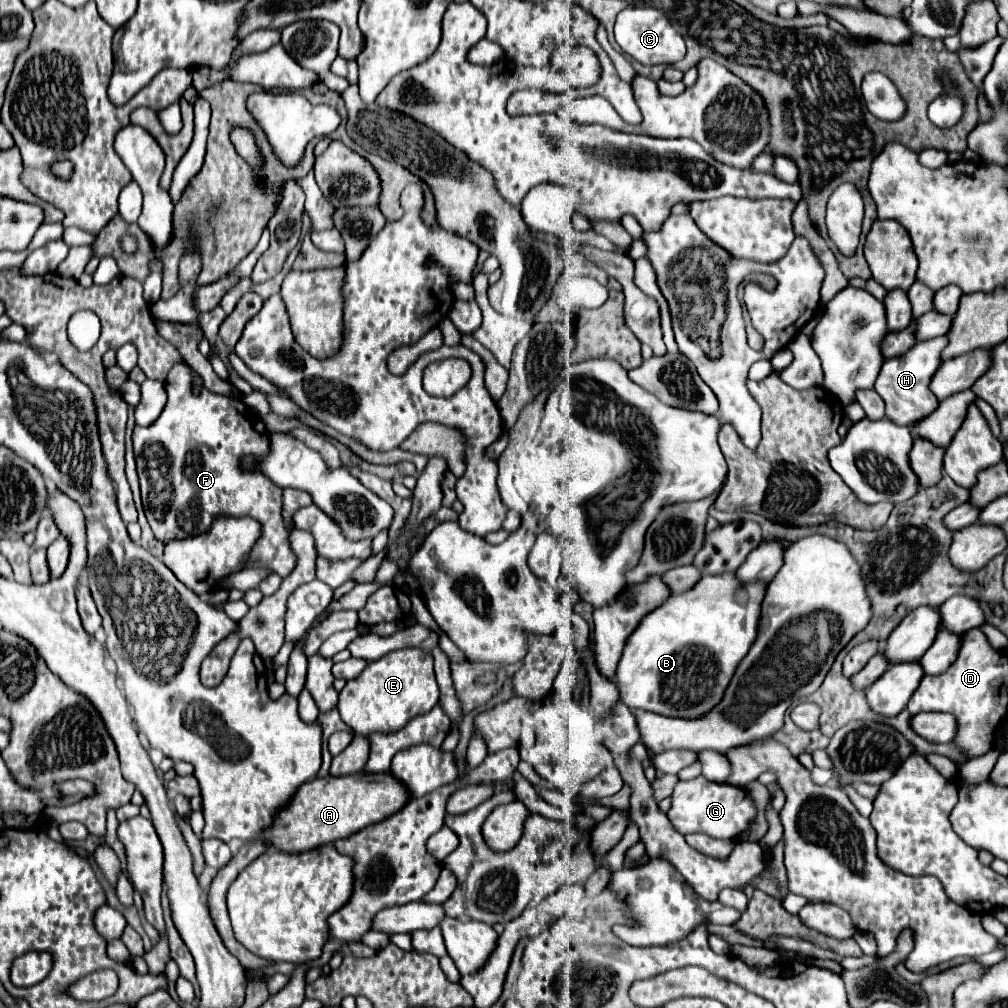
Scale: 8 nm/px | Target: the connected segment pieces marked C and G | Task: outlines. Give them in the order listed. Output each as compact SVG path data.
M625 8L615 22L615 42L619 48L641 64L675 64L685 56L685 42L669 24L661 8Z
M705 776L693 780L679 780L673 790L673 806L671 806L671 822L681 834L709 834L713 838L737 838L741 836L757 816L755 804L745 788L731 784L709 782Z

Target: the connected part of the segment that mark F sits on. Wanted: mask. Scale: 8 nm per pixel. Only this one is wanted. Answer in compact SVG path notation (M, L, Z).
M183 362L171 368L165 380L165 388L169 388L169 402L161 416L151 426L135 426L133 430L133 448L141 482L143 508L155 538L161 542L171 542L175 538L203 534L209 530L215 516L251 516L261 524L263 534L261 540L257 540L257 548L253 548L253 564L249 566L265 566L281 578L289 576L297 564L297 556L289 546L289 526L281 516L283 490L271 484L271 480L263 478L259 472L243 472L239 466L241 456L265 454L269 450L269 432L263 420L257 414L249 414L249 406L235 398L213 394L207 388L201 388L201 392L195 394L191 368Z

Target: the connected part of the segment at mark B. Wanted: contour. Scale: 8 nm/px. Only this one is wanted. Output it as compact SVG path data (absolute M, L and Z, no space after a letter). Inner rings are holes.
M735 572L701 576L701 580L683 594L671 594L665 604L655 608L637 630L627 640L623 656L617 666L617 688L621 692L621 700L629 706L629 710L645 710L655 712L669 718L687 718L695 720L711 712L725 696L725 690L739 666L739 662L747 656L751 644L757 638L759 618L761 618L761 602L765 598L767 582L747 582L743 584Z

